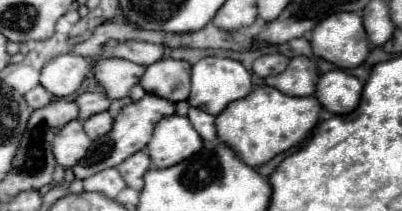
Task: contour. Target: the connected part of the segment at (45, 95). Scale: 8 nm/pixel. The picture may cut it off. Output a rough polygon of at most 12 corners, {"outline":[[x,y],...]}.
{"outline":[[41,84],[25,94],[33,110],[47,106],[51,96]]}

